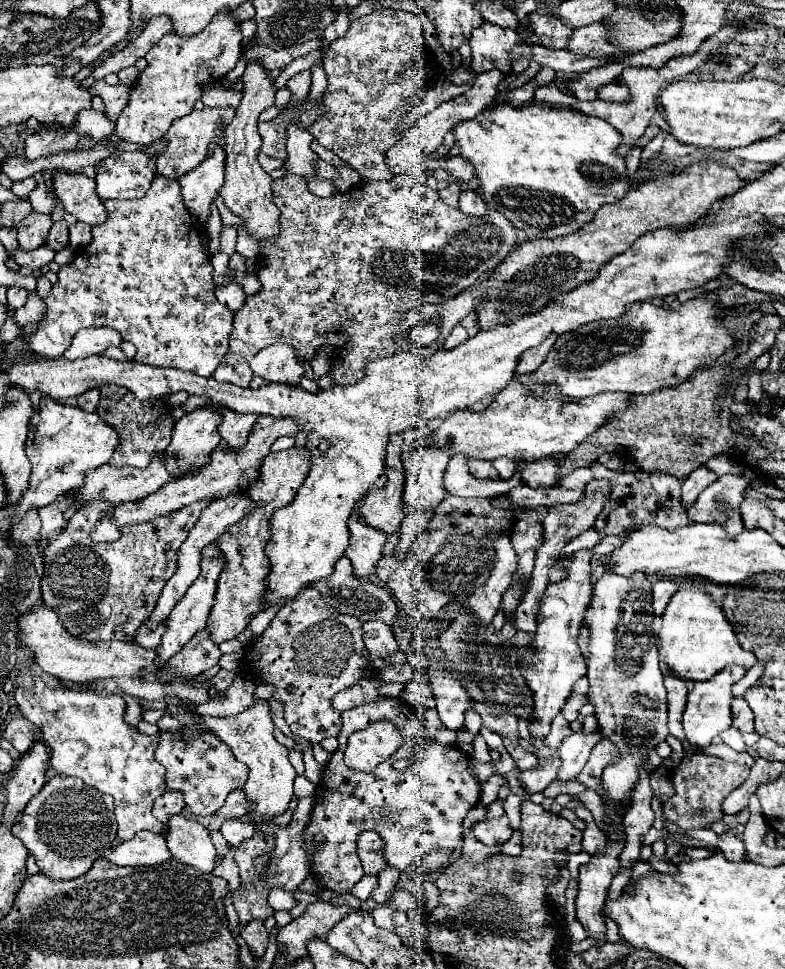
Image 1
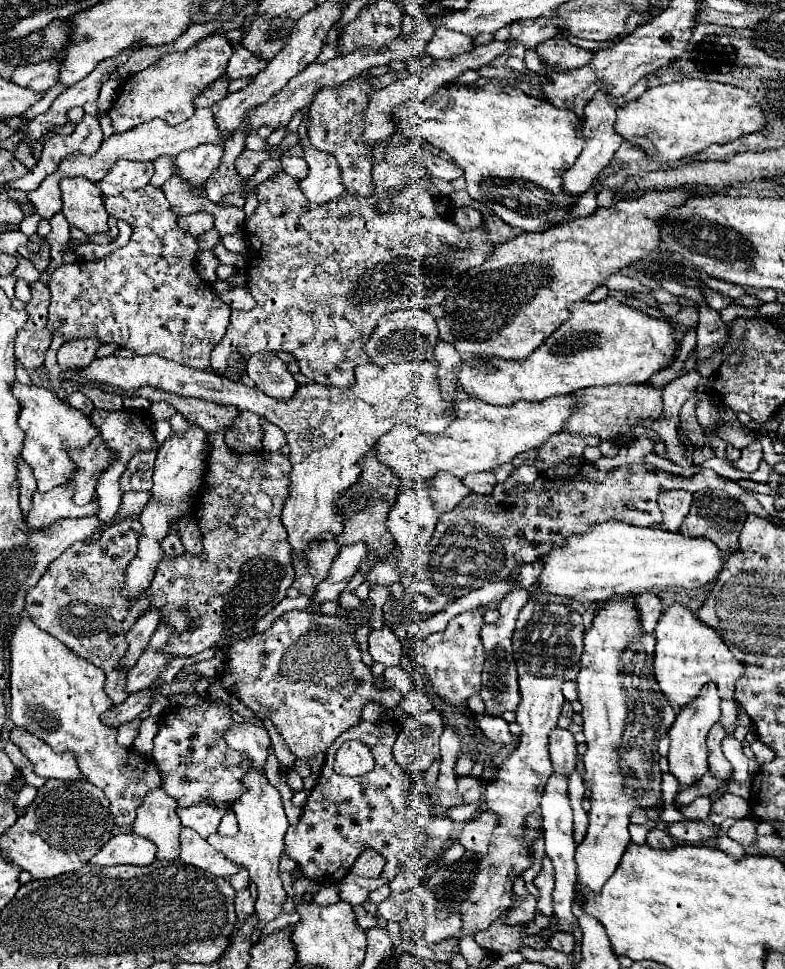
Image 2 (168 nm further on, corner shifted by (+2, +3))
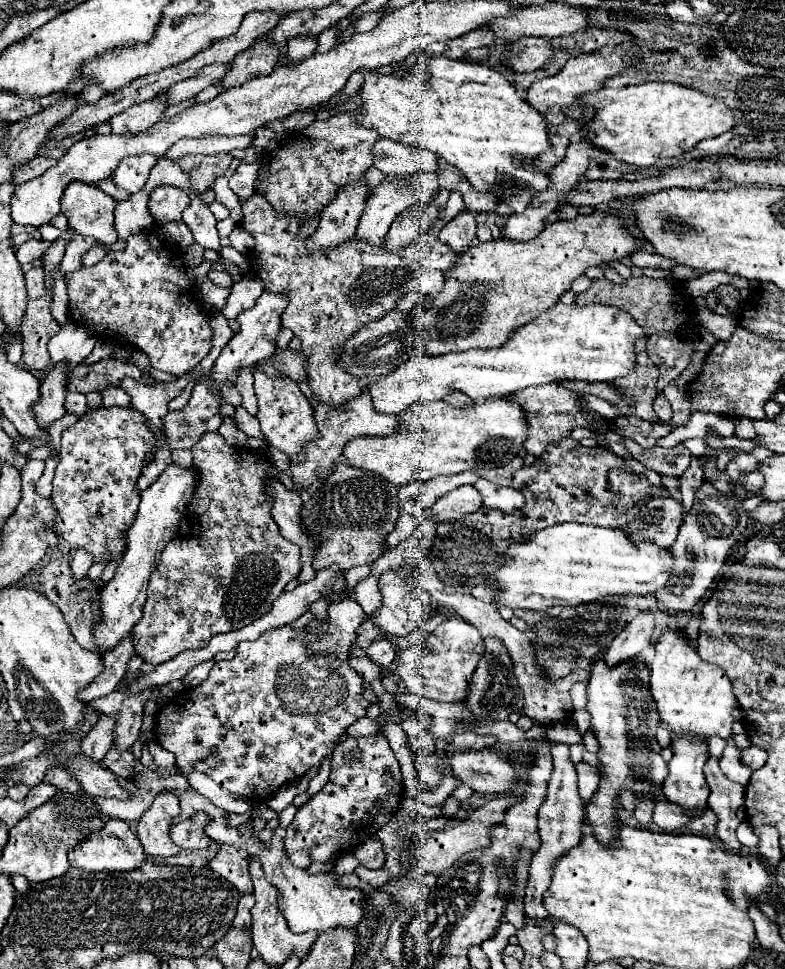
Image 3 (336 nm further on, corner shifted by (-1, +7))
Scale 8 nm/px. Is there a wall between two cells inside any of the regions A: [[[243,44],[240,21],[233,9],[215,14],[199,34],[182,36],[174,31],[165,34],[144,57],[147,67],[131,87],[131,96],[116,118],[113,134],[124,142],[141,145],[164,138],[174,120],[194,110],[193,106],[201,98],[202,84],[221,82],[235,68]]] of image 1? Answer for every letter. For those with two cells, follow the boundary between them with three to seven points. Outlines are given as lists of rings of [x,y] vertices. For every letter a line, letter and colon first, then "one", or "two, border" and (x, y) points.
A: one

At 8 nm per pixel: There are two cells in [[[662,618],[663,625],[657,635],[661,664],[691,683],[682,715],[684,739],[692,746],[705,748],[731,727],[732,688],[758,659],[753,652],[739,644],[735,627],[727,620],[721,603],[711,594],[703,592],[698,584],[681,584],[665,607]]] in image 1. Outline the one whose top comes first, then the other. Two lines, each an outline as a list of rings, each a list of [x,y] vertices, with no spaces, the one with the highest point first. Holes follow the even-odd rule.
[[[681,584],[665,607],[662,618],[663,625],[657,635],[661,664],[689,683],[709,680],[731,664],[751,669],[758,661],[753,652],[739,644],[735,627],[727,620],[721,603],[711,594],[703,592],[698,584]]]
[[[731,664],[709,680],[694,681],[689,684],[688,700],[682,715],[682,726],[686,742],[698,748],[705,748],[713,743],[719,734],[731,727],[733,719],[732,703],[734,699],[732,688],[734,688],[735,683],[739,683],[739,680],[745,677],[747,672],[748,669],[746,667]]]

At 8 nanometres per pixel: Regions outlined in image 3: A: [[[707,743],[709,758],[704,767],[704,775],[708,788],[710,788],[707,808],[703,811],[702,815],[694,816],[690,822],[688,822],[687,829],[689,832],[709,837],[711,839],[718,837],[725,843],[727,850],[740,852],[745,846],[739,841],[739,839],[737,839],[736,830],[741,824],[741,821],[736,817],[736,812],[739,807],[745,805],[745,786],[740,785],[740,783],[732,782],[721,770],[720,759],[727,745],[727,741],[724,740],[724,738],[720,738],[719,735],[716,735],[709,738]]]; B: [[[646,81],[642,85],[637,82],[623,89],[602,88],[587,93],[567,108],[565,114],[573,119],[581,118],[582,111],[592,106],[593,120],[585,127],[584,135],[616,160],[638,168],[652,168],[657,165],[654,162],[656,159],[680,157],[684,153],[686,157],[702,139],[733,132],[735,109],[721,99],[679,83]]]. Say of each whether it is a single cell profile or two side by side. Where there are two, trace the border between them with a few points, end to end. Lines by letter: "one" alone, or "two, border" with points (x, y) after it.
A: two, border (707, 808), (718, 819), (715, 831), (716, 836)
B: one

